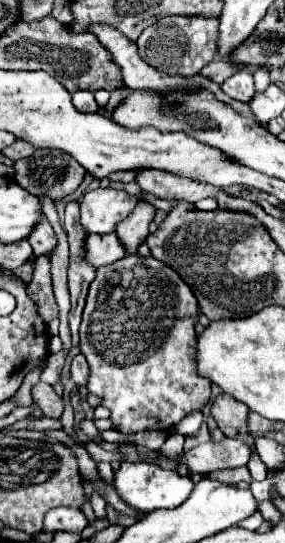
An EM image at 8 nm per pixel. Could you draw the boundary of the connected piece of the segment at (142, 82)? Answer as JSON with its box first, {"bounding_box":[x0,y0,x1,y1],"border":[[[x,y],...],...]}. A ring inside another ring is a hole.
{"bounding_box":[89,23,257,123],"border":[[[97,23],[97,25],[91,25],[91,27],[89,27],[89,33],[93,33],[93,35],[99,39],[99,43],[103,43],[103,47],[109,51],[111,61],[121,69],[123,81],[125,81],[125,85],[127,85],[129,89],[147,89],[147,91],[155,91],[155,93],[169,93],[169,91],[183,91],[183,89],[199,89],[199,87],[201,87],[201,89],[209,89],[217,99],[221,99],[223,103],[231,105],[237,113],[241,113],[241,115],[245,115],[245,117],[249,117],[249,119],[253,119],[253,121],[257,123],[257,119],[255,119],[255,115],[251,113],[251,109],[249,109],[247,103],[239,103],[239,101],[235,101],[235,99],[223,95],[221,87],[219,87],[217,83],[209,81],[207,77],[203,77],[203,75],[191,75],[191,77],[169,75],[169,73],[165,73],[165,71],[157,71],[155,67],[147,65],[147,63],[139,57],[137,43],[131,43],[121,31],[115,31],[115,27],[105,27],[105,25]]]}

